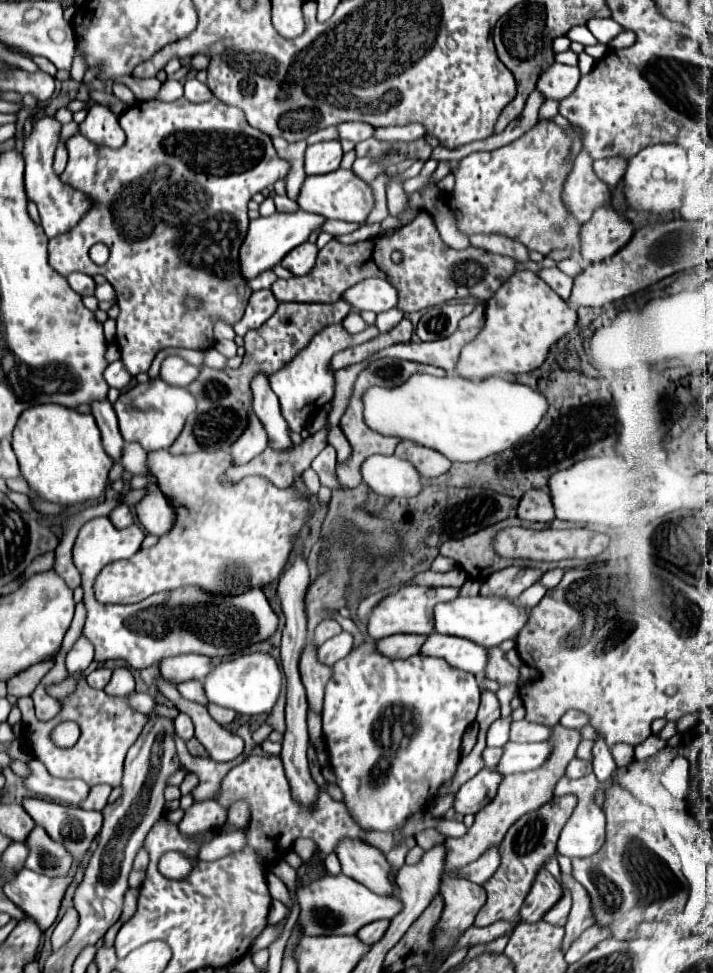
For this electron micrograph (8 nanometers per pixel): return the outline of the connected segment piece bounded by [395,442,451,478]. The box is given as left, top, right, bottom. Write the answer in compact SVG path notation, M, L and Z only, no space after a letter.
M401 442L395 450L395 454L399 458L405 458L409 462L413 462L413 466L419 470L419 474L423 478L435 478L445 474L451 468L449 458L445 458L441 452L435 452L431 448L413 444L413 442Z

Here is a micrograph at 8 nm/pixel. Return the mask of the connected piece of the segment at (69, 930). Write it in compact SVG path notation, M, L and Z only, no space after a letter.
M71 908L71 910L65 912L65 916L55 926L55 932L53 932L53 938L51 938L53 950L57 950L57 946L61 946L73 934L75 928L77 928L77 912Z

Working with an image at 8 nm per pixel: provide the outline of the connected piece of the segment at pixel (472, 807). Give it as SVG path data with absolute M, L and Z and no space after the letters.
M483 768L477 776L467 780L455 794L453 808L457 812L465 814L477 814L483 806L487 806L497 796L497 786L501 784L503 774L497 774L497 770Z

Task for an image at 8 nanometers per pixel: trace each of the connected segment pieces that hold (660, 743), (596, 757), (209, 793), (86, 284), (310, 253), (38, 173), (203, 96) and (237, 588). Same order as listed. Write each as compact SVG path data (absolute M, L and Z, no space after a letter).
M651 734L645 742L641 742L637 748L635 748L635 760L647 760L649 756L657 754L659 750L663 750L667 746L667 740L659 738L657 734Z
M599 740L599 742L593 746L593 772L595 772L597 780L599 780L599 782L605 782L605 778L609 778L615 768L617 768L617 766L615 766L615 760L613 760L613 756L611 756L609 746Z
M175 734L175 746L177 746L177 754L181 760L181 766L187 768L189 772L199 774L199 786L193 790L193 798L195 802L199 800L211 800L215 790L219 790L219 782L221 778L235 766L241 764L239 758L235 758L233 762L213 762L213 758L209 756L191 756L185 742Z
M71 272L71 274L67 276L67 282L69 282L69 286L71 286L75 292L79 292L81 296L89 296L89 294L93 294L93 290L95 290L93 278L87 276L87 274L83 274L83 272Z
M305 242L305 244L293 248L281 260L281 266L291 270L295 276L305 276L305 274L309 274L309 270L313 270L315 258L317 258L317 246L313 242Z
M47 116L47 118L37 120L37 124L33 126L33 132L23 140L25 192L27 192L27 198L31 202L35 202L37 208L39 208L41 226L43 226L47 238L55 238L55 236L71 230L91 206L91 202L89 202L89 198L85 194L81 194L79 190L63 184L55 176L55 172L51 168L53 166L53 154L55 154L57 138L59 138L59 130L61 130L61 124L53 116Z
M187 78L185 82L185 98L191 100L191 102L205 102L209 100L213 94L211 90L207 88L207 84L199 82L197 78Z
M157 450L157 452L149 452L149 454L147 454L147 470L157 476L157 482L159 482L161 492L163 492L165 496L169 496L169 500L171 500L171 504L173 504L173 508L175 508L175 512L177 512L177 522L175 522L173 530L169 530L169 534L165 534L165 536L159 538L159 544L157 544L155 548L149 548L149 550L143 548L143 550L139 550L133 558L129 558L129 560L117 560L117 562L113 562L113 564L109 564L109 566L105 566L105 568L101 570L101 574L97 576L97 580L95 580L95 584L93 584L95 598L97 598L101 604L135 604L135 602L141 602L141 600L145 600L147 596L155 594L155 592L161 592L161 590L175 590L175 588L189 586L189 584L201 586L201 588L205 588L205 590L209 590L209 592L215 592L215 594L229 594L229 596L235 596L235 594L243 594L243 592L247 592L247 590L251 590L251 588L269 584L269 582L273 582L273 580L277 580L277 578L281 576L281 572L283 572L283 568L285 568L285 564L287 564L287 558L289 558L289 554L291 554L291 540L293 540L293 536L303 528L305 520L313 514L313 502L309 502L309 500L301 502L301 498L297 498L297 494L295 494L293 488L279 490L279 488L275 488L273 484L269 484L265 478L259 478L259 476L243 478L243 480L241 480L239 484L235 484L235 486L223 484L223 482L219 480L219 476L221 476L229 466L231 466L231 456L229 456L229 452L223 452L223 450L219 450L219 452L197 452L197 454L187 454L187 456L173 456L173 454L169 454L167 450Z

